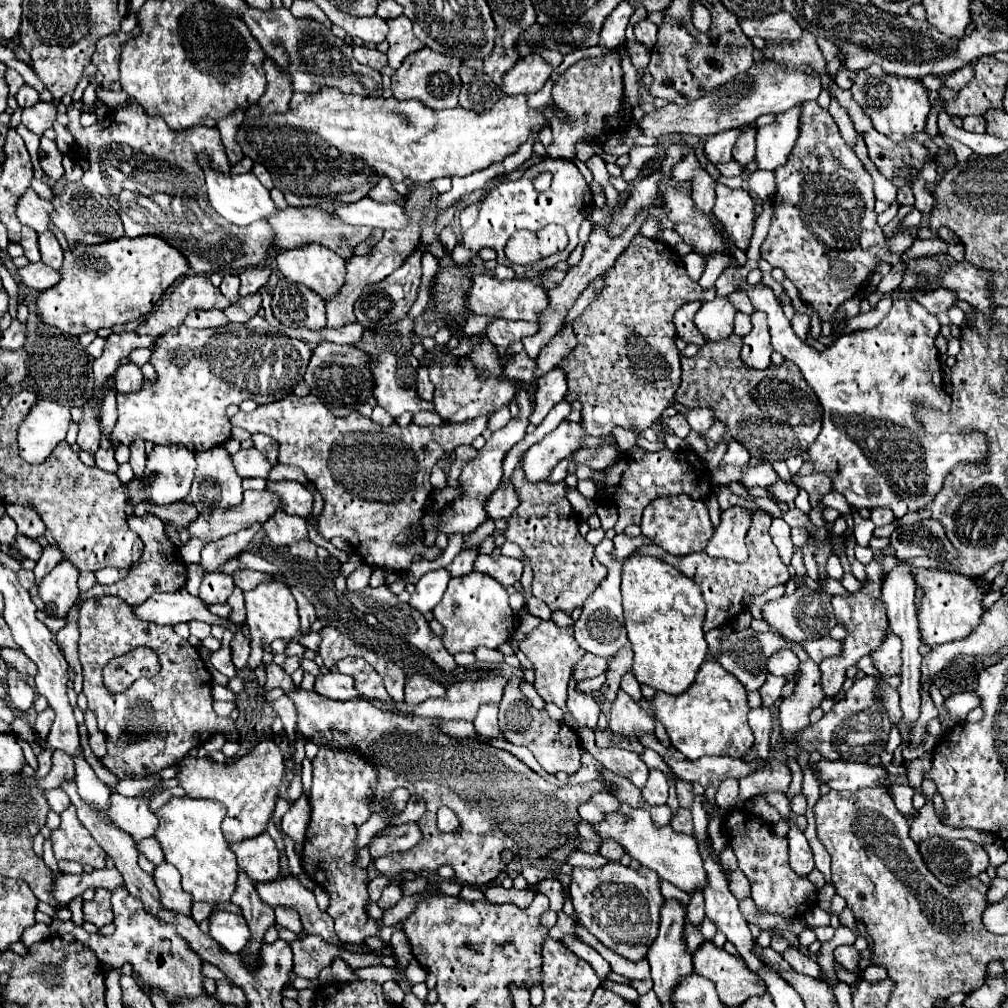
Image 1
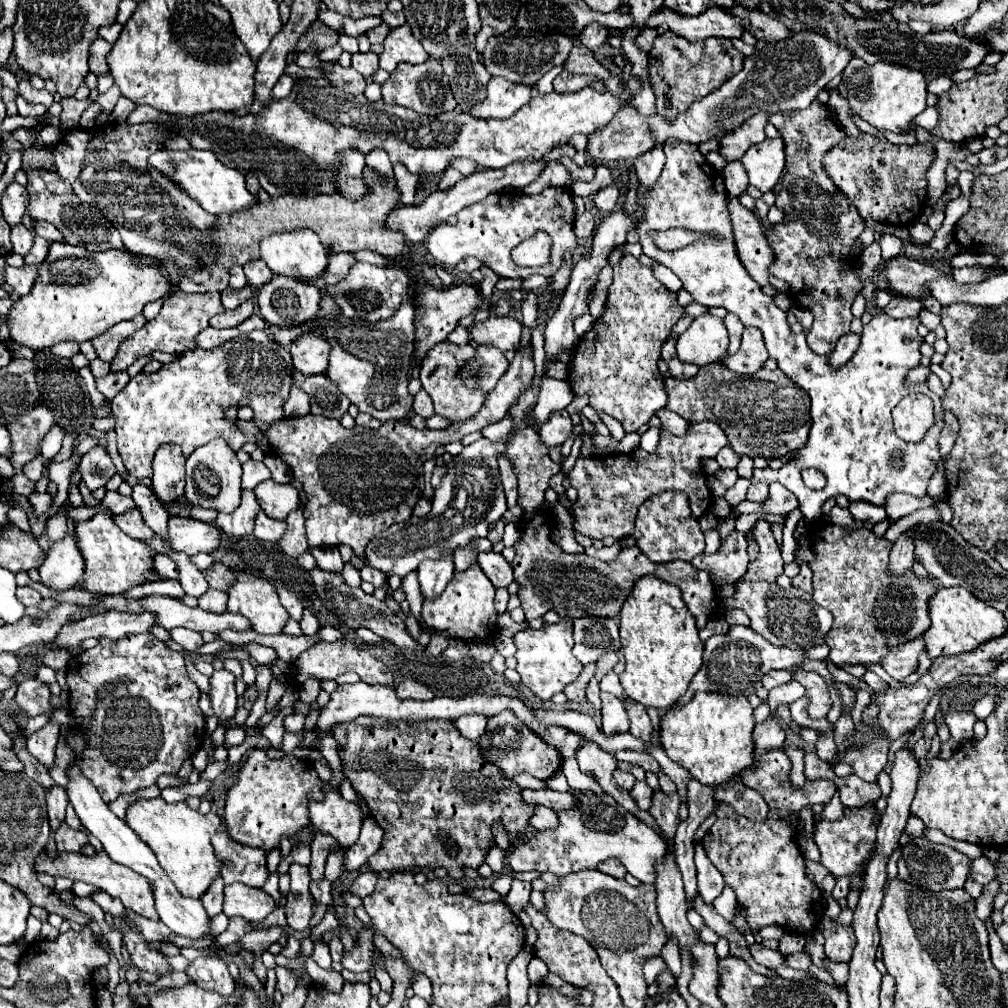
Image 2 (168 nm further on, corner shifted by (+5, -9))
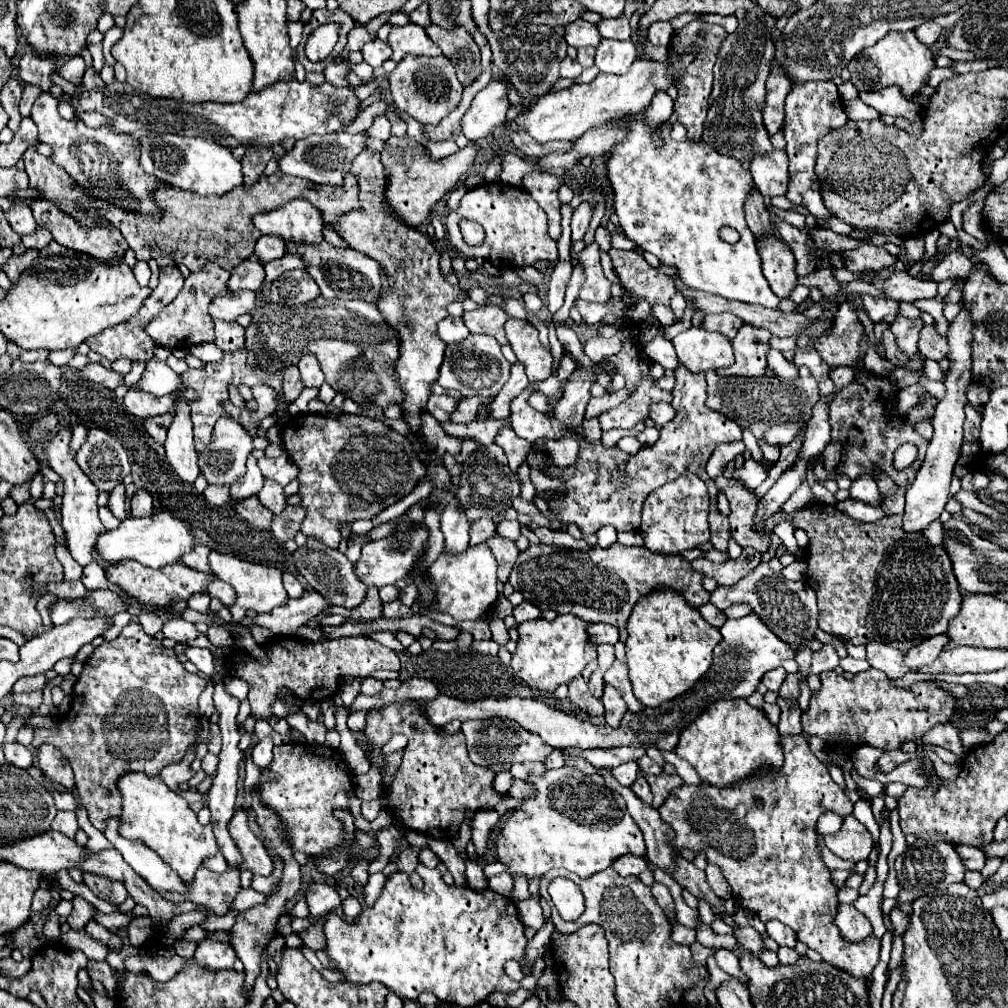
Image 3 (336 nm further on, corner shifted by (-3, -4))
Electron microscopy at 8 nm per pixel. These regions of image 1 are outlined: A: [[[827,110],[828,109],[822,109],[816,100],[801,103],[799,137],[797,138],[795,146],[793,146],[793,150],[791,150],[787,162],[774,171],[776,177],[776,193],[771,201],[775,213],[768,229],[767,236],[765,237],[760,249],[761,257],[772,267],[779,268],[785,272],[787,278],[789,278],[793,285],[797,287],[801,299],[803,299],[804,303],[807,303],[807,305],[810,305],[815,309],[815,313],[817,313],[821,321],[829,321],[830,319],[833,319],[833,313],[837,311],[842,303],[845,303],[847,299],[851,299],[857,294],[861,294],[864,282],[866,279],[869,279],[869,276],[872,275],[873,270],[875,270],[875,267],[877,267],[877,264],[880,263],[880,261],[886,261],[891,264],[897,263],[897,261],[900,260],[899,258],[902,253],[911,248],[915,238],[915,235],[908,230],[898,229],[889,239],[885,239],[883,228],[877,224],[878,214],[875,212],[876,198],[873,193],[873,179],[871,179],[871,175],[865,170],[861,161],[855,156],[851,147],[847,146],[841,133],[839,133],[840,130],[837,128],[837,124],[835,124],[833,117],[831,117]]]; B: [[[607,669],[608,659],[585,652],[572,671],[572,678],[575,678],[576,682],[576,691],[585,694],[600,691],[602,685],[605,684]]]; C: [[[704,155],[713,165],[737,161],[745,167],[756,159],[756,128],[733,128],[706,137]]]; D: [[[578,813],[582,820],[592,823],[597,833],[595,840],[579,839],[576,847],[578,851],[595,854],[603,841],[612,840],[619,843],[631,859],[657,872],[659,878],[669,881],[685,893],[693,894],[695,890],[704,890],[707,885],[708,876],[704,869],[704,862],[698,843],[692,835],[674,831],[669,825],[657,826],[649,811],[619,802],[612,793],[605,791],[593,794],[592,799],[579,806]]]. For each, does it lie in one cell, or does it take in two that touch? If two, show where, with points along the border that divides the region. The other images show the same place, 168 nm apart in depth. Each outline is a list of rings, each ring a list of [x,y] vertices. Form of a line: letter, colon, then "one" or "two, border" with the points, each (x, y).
A: one
B: two, border (605, 674), (602, 673), (576, 682)
C: two, border (745, 128), (733, 144), (731, 150), (732, 159)
D: two, border (620, 802), (617, 810), (607, 812), (600, 821), (592, 824)

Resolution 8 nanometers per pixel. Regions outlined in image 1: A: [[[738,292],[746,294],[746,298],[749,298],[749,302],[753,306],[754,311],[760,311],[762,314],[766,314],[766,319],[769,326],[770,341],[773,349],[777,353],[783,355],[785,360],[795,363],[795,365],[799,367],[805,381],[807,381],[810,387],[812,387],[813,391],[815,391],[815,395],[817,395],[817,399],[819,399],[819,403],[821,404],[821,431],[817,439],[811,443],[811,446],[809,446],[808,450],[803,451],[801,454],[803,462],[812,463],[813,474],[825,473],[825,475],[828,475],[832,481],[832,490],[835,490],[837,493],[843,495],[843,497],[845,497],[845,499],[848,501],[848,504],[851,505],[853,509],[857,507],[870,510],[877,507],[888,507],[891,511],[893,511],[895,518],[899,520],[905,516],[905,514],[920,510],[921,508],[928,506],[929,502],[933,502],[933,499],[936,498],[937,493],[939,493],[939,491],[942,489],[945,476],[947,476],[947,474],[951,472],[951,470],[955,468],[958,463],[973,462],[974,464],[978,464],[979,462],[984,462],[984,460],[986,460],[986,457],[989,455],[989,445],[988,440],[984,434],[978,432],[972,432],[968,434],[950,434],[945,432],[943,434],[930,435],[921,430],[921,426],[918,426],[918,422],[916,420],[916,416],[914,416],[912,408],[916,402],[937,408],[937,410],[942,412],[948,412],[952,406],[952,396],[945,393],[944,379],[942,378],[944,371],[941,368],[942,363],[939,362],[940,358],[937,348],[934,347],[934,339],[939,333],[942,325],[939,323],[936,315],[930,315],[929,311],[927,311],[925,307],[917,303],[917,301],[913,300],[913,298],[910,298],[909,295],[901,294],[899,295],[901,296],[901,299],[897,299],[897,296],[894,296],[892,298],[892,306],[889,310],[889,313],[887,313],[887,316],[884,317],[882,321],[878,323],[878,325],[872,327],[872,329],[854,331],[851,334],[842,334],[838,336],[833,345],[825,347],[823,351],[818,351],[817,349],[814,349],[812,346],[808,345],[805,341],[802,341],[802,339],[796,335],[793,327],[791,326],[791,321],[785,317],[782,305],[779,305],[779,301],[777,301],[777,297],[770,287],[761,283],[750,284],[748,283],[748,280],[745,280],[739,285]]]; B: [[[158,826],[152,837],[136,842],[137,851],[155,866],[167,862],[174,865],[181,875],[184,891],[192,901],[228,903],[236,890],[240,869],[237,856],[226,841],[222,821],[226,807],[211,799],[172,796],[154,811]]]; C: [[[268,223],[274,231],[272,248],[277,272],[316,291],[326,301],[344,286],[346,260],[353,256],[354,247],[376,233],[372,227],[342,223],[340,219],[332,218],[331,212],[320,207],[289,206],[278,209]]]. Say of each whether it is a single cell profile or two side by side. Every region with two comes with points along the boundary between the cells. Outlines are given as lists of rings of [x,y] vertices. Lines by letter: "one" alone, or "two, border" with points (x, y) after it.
A: one
B: two, border (153, 836), (160, 846), (165, 861)
C: two, border (275, 251), (300, 246), (308, 242), (318, 242), (333, 250), (345, 260)

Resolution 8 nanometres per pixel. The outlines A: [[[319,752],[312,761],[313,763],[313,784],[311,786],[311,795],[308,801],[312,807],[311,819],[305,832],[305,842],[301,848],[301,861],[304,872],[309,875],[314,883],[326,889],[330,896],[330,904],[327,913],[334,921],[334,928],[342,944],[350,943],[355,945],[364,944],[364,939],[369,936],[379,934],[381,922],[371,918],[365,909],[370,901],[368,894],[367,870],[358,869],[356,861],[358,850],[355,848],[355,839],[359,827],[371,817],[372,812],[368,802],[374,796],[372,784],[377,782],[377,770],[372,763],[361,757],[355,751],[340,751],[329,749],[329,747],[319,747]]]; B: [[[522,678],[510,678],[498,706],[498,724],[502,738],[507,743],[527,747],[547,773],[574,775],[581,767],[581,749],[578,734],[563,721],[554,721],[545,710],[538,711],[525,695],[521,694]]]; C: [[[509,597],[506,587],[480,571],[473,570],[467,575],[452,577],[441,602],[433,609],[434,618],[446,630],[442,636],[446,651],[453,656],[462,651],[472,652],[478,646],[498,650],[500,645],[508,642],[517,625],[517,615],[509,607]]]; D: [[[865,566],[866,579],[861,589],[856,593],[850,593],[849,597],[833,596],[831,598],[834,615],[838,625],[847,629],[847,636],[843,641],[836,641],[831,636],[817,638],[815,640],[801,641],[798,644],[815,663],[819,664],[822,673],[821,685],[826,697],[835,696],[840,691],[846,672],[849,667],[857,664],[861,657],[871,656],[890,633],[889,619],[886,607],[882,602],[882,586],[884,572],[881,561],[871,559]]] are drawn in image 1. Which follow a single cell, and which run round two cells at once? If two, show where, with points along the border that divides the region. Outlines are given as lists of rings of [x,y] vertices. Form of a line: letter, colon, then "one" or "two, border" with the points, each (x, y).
A: one
B: one
C: one
D: two, border (842, 641), (840, 653), (832, 657), (827, 656), (820, 664)

